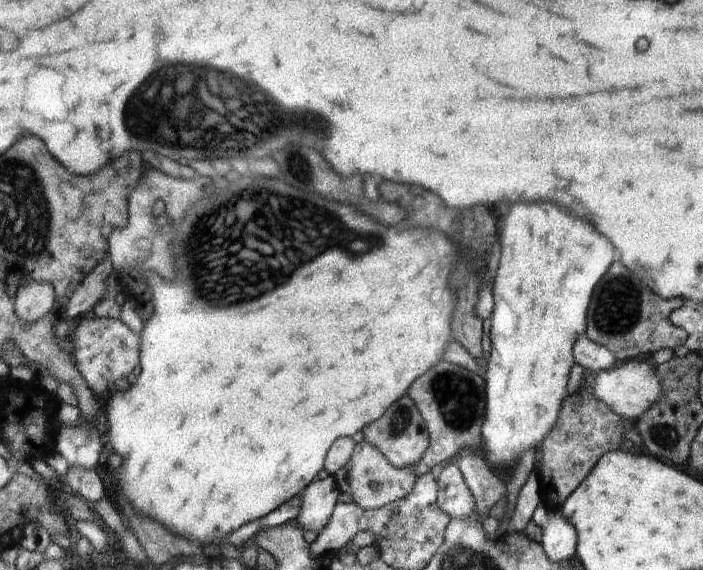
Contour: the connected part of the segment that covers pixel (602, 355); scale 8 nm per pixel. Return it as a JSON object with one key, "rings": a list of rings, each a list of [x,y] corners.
{"rings":[[[589,336],[578,338],[578,346],[574,346],[576,356],[574,362],[577,362],[586,369],[586,372],[605,371],[614,368],[616,355],[613,351],[608,350],[605,346],[600,346]]]}

